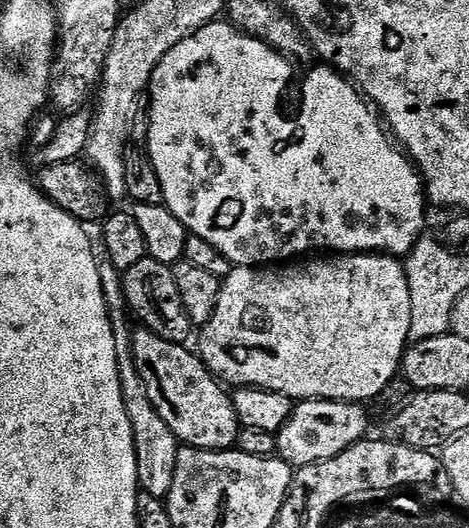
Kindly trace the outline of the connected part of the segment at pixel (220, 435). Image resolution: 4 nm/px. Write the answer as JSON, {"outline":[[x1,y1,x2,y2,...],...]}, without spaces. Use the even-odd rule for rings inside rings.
{"outline":[[140,327,135,333,135,338,131,341,131,351,135,355,137,365,143,369,143,379,147,383,151,392,155,393,159,389,159,397,163,402,158,402,158,409,167,420,167,425,174,431,184,446,197,449,229,449,238,442,241,428,241,418,232,394,226,393,219,384,220,378,212,370,207,368,207,364,199,356,198,352,186,349,186,344,179,341,170,341,161,335,152,333,146,327]]}

